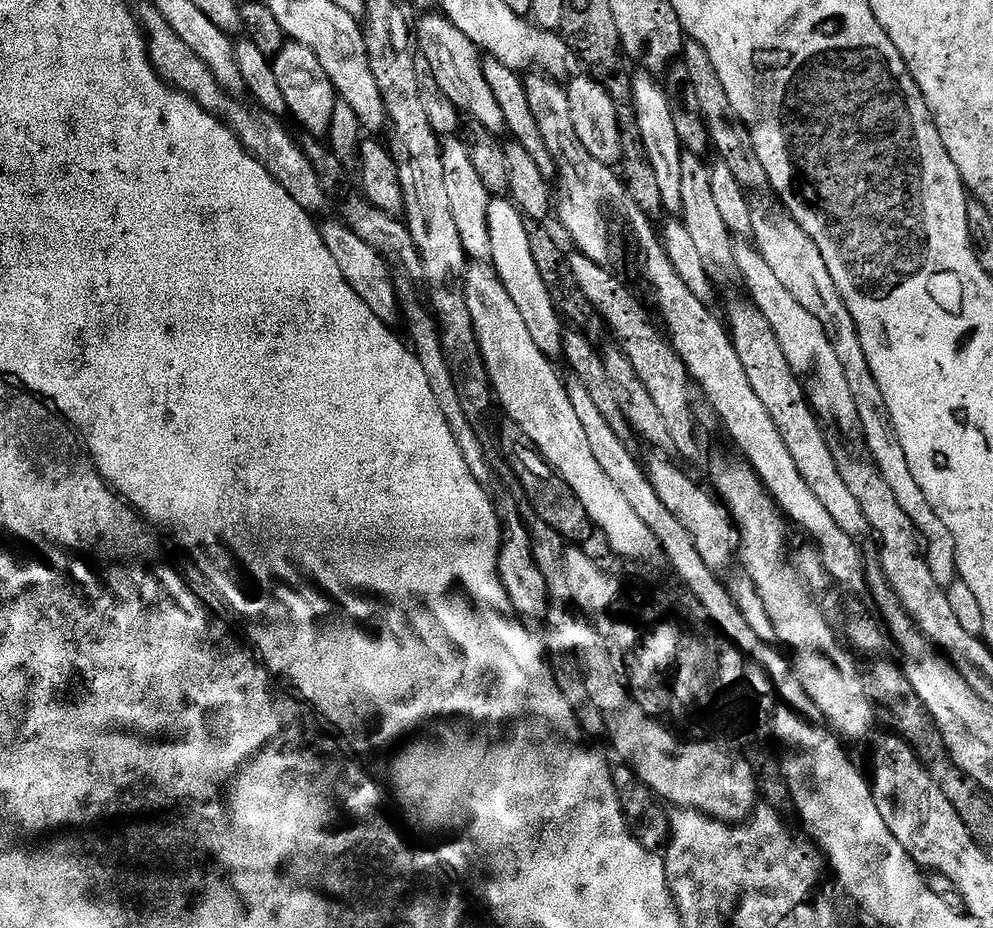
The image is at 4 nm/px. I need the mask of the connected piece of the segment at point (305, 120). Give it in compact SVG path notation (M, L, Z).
M295 42L285 43L273 59L272 70L284 96L287 113L308 135L322 139L327 137L332 116L338 112L338 97L313 51Z

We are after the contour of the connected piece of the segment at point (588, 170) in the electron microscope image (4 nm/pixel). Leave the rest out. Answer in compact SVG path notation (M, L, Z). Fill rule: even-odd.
M532 74L524 80L526 98L530 100L530 111L534 114L534 122L538 122L538 130L542 134L542 142L546 144L546 150L556 166L556 185L559 192L556 192L556 215L558 214L561 224L568 232L575 245L573 247L590 258L596 265L609 267L612 258L612 240L610 236L610 226L606 222L606 210L614 202L625 197L623 179L619 173L611 166L601 165L594 158L589 156L586 146L578 142L578 130L574 130L574 118L570 118L570 102L567 91L563 87L559 88L547 75Z

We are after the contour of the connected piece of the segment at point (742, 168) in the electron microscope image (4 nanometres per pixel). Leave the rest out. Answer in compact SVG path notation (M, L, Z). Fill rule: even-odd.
M693 40L684 46L682 66L687 70L690 83L694 86L694 95L698 97L698 107L702 109L702 118L706 122L706 130L711 147L721 161L733 171L734 178L745 189L764 188L768 179L758 162L758 154L754 150L752 136L748 127L736 117L734 106L730 106L730 98L726 98L726 90L722 90L722 82L718 82L718 74L714 74L714 66L706 55L706 50Z

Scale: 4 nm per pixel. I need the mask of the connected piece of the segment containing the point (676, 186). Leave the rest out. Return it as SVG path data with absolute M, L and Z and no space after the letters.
M637 71L632 76L632 92L633 92L633 108L638 114L638 130L642 133L642 143L646 145L646 156L653 167L654 174L657 179L658 190L660 192L662 210L667 214L674 216L681 215L682 210L682 160L683 152L678 133L674 131L674 114L670 114L670 102L668 95L663 87L660 88L655 84L653 77L643 71Z

